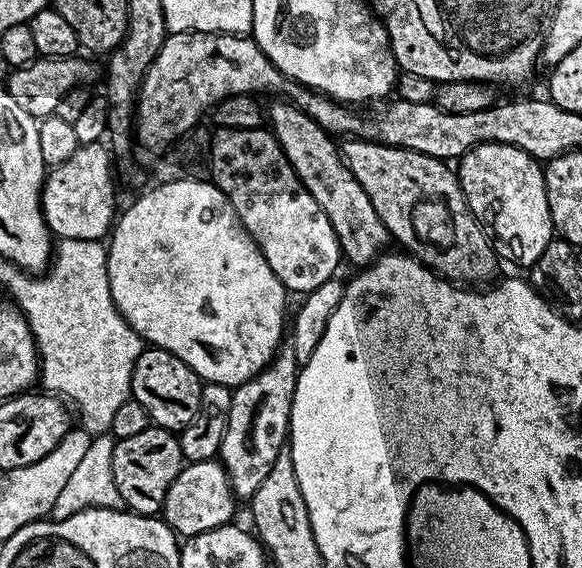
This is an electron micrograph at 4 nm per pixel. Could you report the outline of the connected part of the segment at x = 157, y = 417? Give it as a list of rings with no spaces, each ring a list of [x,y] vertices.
[[[145,347],[133,368],[129,392],[132,400],[143,403],[154,426],[180,431],[191,424],[199,411],[202,384],[197,372],[187,367],[187,363],[183,363],[183,359],[176,357],[170,349]]]

